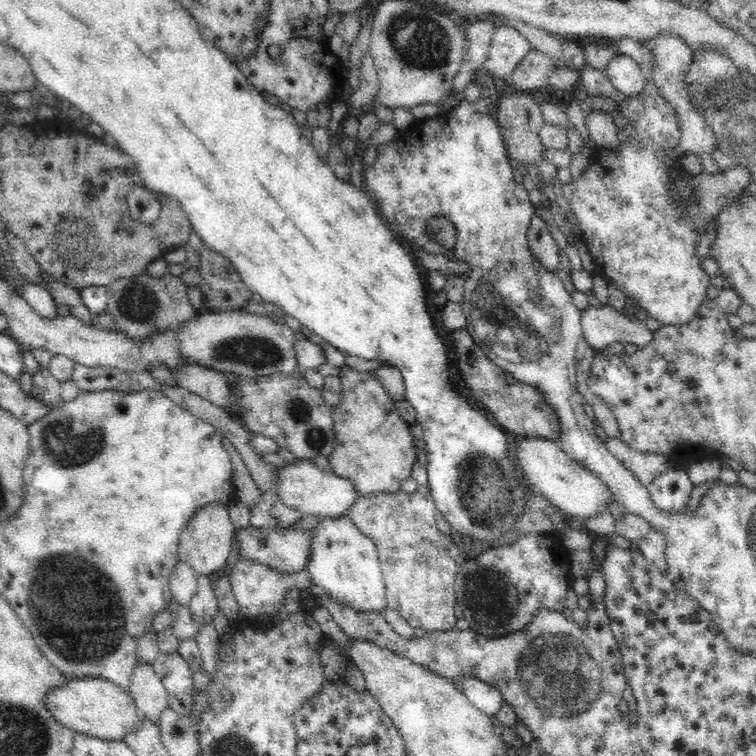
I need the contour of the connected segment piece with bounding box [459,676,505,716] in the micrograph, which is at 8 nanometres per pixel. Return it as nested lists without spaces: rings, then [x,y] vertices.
[[[474,676],[460,679],[459,684],[462,684],[468,700],[484,714],[494,716],[505,701],[503,694],[495,686]]]

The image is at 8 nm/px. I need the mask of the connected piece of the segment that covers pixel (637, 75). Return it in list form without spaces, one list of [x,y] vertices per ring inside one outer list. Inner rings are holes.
[[[619,55],[610,60],[603,72],[610,79],[612,86],[629,98],[640,94],[648,81],[638,63],[627,55]]]

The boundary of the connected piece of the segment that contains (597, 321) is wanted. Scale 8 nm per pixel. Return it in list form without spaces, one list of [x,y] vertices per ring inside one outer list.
[[[589,306],[581,312],[583,338],[594,350],[606,348],[616,341],[642,348],[653,339],[653,331],[646,327],[644,320],[631,320],[612,306]]]

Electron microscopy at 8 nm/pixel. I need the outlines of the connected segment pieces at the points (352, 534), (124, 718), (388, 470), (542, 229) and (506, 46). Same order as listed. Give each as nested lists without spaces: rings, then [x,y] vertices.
[[[348,516],[336,519],[326,517],[316,528],[308,532],[311,534],[311,546],[307,570],[320,589],[324,589],[339,604],[346,605],[348,609],[357,610],[358,613],[381,614],[382,610],[389,607],[377,546],[358,530]]]
[[[74,678],[61,689],[48,694],[48,709],[53,717],[77,733],[108,741],[122,741],[141,726],[141,716],[131,691],[103,678]]]
[[[345,364],[340,368],[341,401],[337,407],[333,407],[333,429],[336,445],[334,450],[327,456],[330,459],[330,472],[340,478],[347,478],[357,483],[357,490],[362,495],[374,493],[392,493],[401,489],[402,480],[411,478],[412,468],[416,462],[416,444],[410,427],[402,421],[400,413],[390,398],[390,394],[384,390],[380,380],[372,376],[370,372],[352,370]]]
[[[534,215],[528,233],[530,252],[536,257],[550,272],[556,273],[560,266],[560,256],[558,246],[546,227],[544,219],[540,215]]]
[[[498,24],[490,46],[489,58],[482,66],[489,76],[506,80],[520,62],[533,51],[531,42],[518,30]]]

